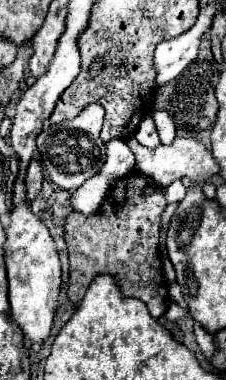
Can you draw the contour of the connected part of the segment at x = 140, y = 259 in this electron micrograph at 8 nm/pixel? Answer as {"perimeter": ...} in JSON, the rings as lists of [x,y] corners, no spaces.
{"perimeter":[[[139,170],[129,172],[119,180],[119,184],[107,194],[107,202],[99,212],[85,216],[73,212],[65,222],[65,240],[69,248],[71,276],[67,296],[73,304],[79,304],[85,296],[91,280],[97,274],[113,274],[125,296],[139,298],[147,304],[153,318],[159,318],[167,310],[167,284],[161,270],[161,256],[157,248],[161,212],[167,206],[165,192],[151,178],[143,176]]]}

